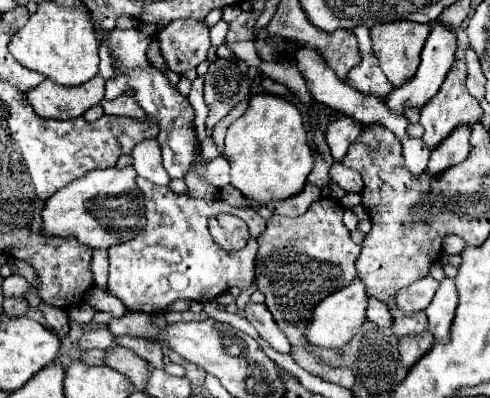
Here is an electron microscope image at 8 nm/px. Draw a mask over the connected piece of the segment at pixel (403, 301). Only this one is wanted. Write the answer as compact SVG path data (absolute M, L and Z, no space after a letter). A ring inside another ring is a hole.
M422 277L396 293L396 307L406 315L412 315L414 311L424 311L430 305L436 287L438 283L432 277Z

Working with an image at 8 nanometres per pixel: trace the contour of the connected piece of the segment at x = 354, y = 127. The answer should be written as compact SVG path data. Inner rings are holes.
M340 115L338 119L334 119L328 125L326 143L330 145L334 161L340 161L346 155L350 143L360 135L360 131L362 131L362 125L358 121L354 121L354 119L346 117L346 115Z

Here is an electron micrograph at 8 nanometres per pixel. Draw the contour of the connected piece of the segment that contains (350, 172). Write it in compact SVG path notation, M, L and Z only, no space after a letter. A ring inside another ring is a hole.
M332 163L330 175L332 175L332 179L334 179L342 189L346 189L348 193L358 193L358 191L362 191L362 187L364 187L362 175L360 175L356 169L344 167L342 163Z

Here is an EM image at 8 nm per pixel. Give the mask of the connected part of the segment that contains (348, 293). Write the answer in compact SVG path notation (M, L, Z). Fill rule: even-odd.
M354 279L354 283L350 283L348 287L328 295L314 309L314 315L312 315L310 325L306 329L308 343L314 347L326 347L326 349L344 347L356 335L356 331L362 327L362 323L366 321L366 297L368 297L366 287L362 287L360 279Z

